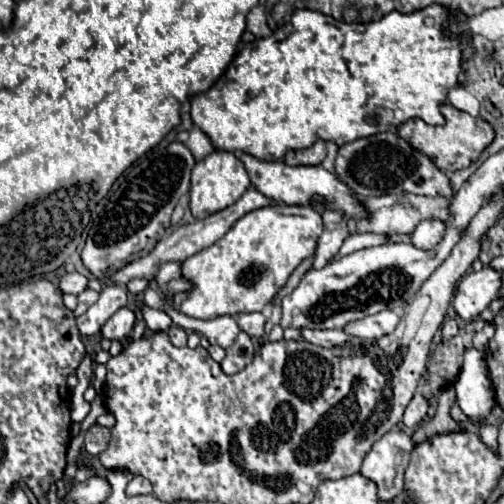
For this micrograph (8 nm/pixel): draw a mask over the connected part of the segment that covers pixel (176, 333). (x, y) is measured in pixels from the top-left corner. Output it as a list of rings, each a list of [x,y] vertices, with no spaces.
[[[172,324],[170,328],[168,328],[168,336],[170,336],[170,342],[174,344],[174,346],[186,346],[186,330],[184,328],[180,328],[180,326],[176,326],[176,324]]]

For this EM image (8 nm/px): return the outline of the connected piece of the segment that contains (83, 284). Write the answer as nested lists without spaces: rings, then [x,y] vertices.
[[[78,272],[64,274],[64,276],[60,278],[58,288],[60,288],[62,292],[68,292],[68,294],[80,294],[80,292],[84,292],[84,290],[88,288],[88,280],[86,280],[82,274],[78,274]]]

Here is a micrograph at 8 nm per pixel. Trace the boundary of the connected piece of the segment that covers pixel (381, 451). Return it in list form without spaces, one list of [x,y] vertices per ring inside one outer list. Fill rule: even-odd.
[[[392,428],[366,454],[360,474],[378,486],[378,498],[382,502],[392,502],[404,490],[402,470],[410,462],[412,450],[412,438],[398,428]]]

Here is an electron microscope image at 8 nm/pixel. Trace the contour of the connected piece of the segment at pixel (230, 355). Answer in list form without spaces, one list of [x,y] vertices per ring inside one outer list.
[[[240,332],[234,344],[226,348],[226,356],[220,362],[220,366],[226,374],[234,374],[242,370],[252,360],[252,356],[254,356],[254,342],[246,332]]]

